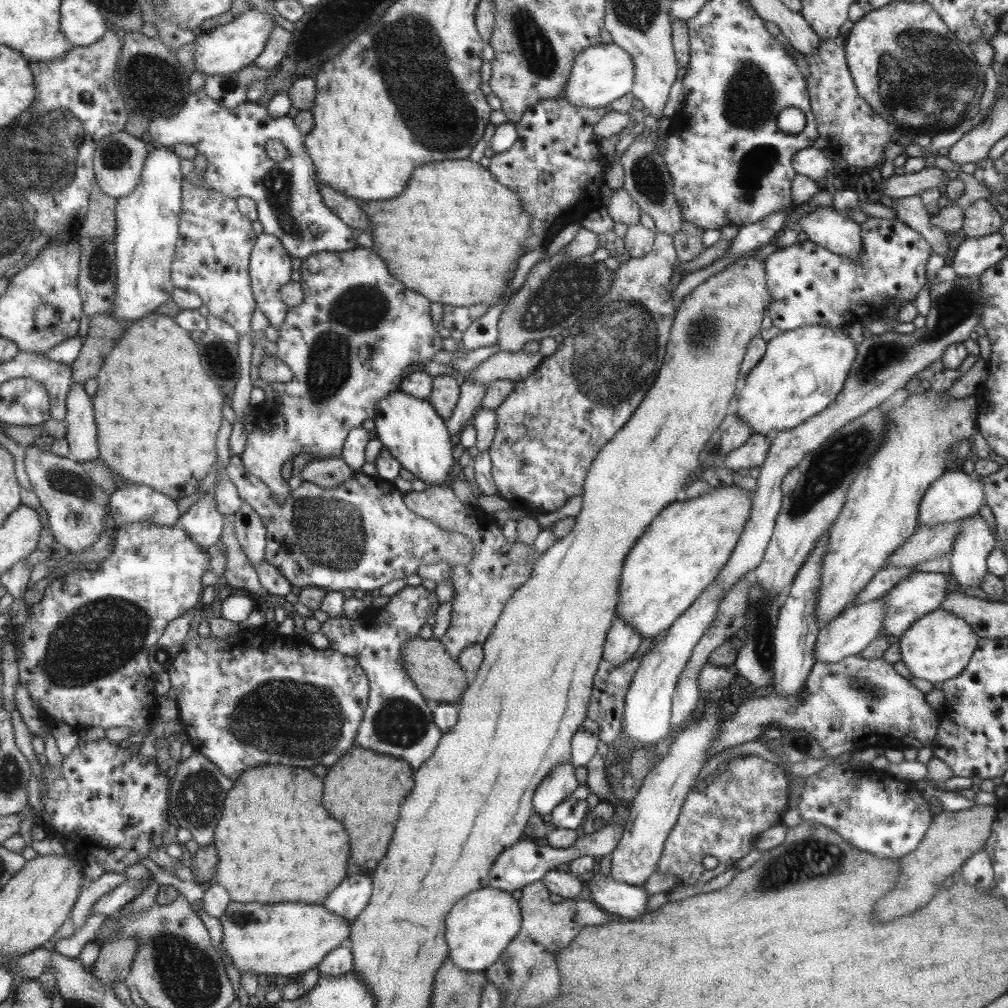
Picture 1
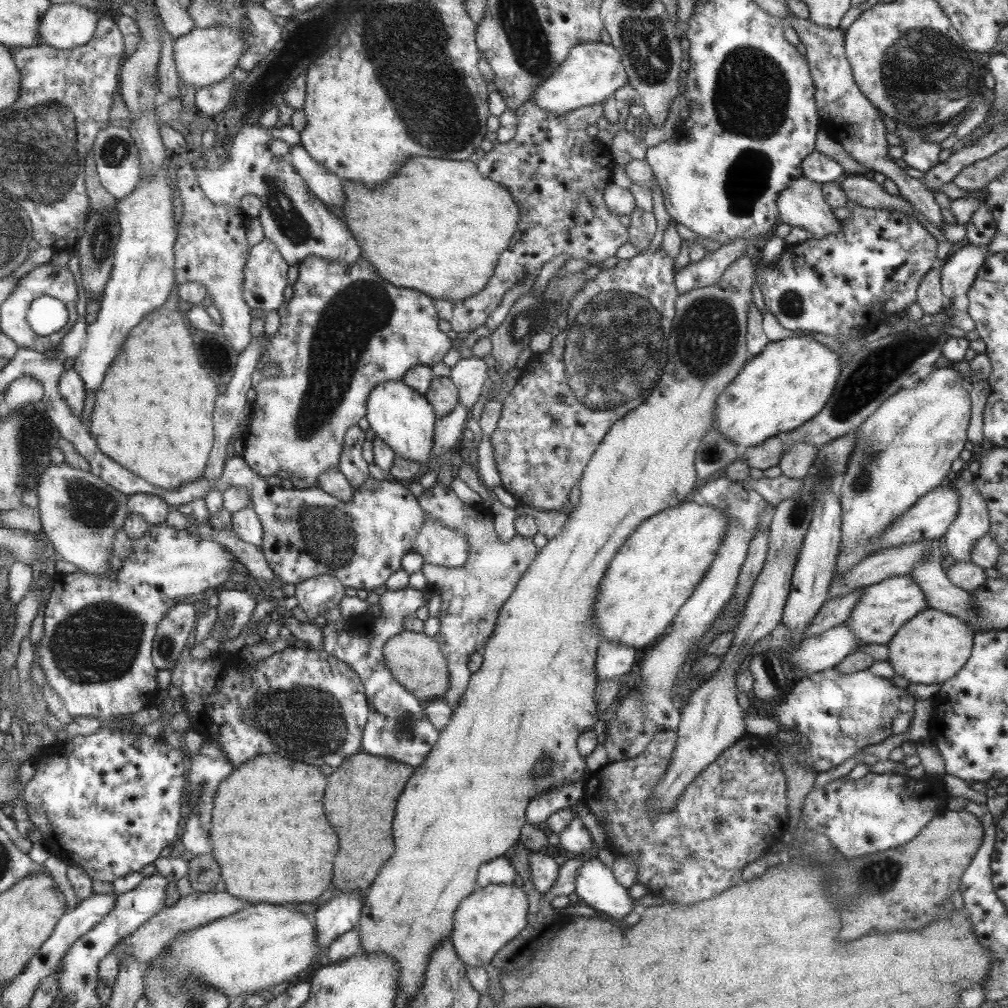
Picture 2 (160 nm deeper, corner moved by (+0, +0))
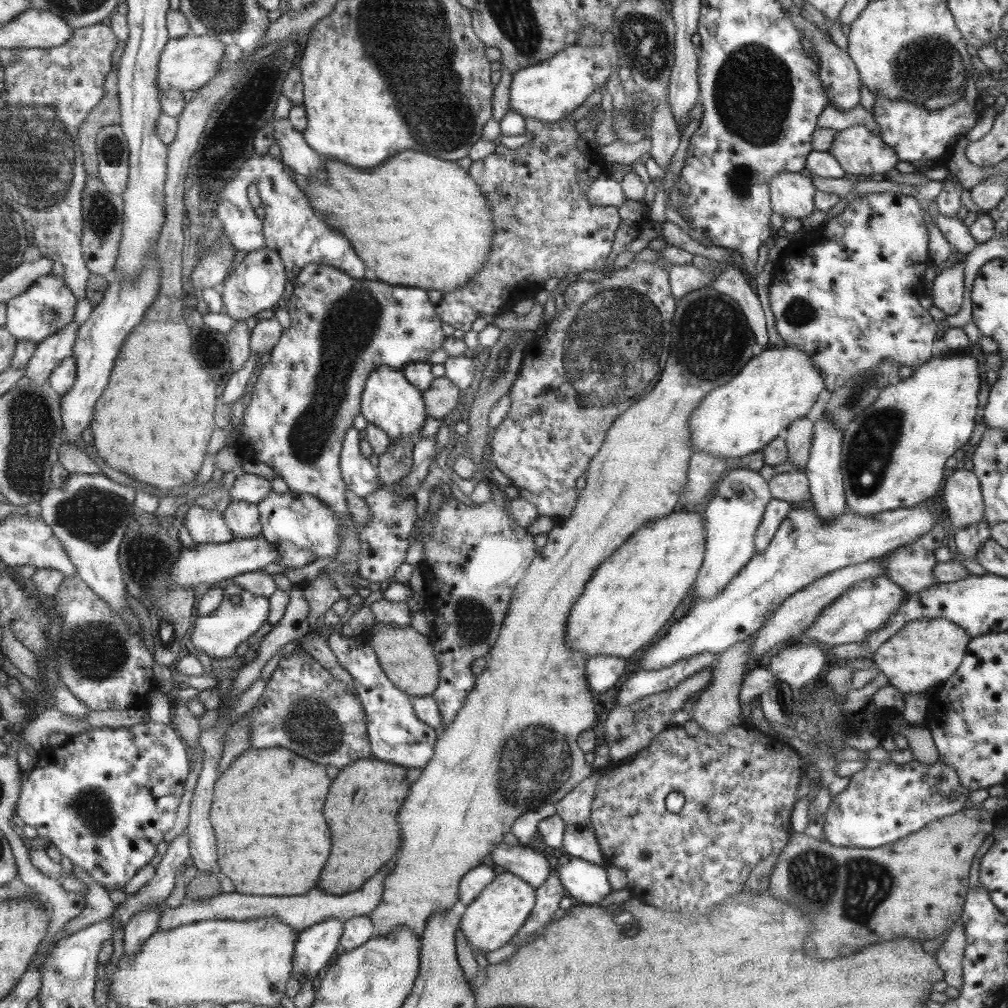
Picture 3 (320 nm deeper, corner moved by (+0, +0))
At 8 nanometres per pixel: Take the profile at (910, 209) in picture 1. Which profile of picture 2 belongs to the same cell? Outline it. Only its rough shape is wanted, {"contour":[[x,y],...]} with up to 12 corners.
{"contour":[[852,174],[835,183],[859,206],[913,216],[905,199]]}

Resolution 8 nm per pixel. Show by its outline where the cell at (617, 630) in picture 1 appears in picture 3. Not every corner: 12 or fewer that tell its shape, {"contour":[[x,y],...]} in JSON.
{"contour":[[619,657],[587,658],[585,675],[591,693],[611,688],[625,664]]}

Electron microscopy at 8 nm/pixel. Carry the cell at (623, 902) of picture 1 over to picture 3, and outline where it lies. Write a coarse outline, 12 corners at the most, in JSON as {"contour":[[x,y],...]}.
{"contour":[[567,853],[554,871],[576,904],[597,905],[612,890],[606,866]]}

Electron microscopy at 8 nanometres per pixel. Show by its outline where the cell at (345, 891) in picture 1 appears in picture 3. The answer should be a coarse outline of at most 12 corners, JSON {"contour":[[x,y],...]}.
{"contour":[[342,922],[299,932],[291,975],[300,985],[328,966]]}

